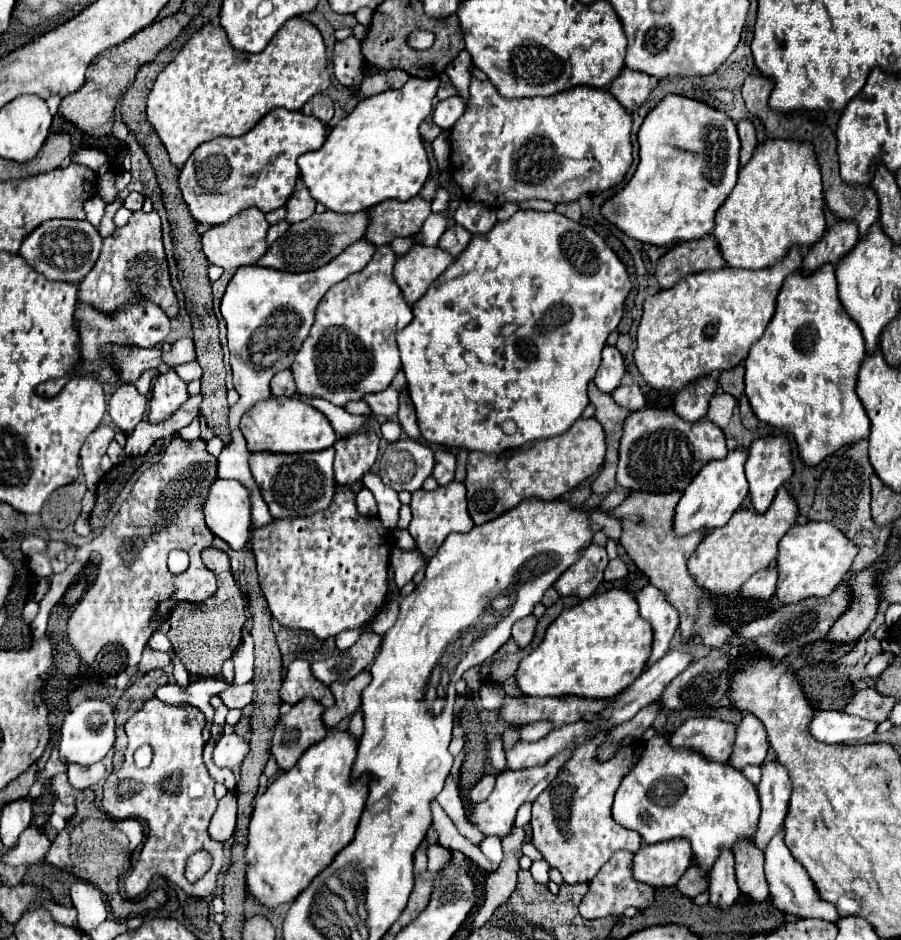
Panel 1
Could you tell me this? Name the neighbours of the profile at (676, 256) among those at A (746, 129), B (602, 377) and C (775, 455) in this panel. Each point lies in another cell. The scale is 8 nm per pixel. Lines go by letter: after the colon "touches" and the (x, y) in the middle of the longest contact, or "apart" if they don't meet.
A: apart
B: apart
C: apart

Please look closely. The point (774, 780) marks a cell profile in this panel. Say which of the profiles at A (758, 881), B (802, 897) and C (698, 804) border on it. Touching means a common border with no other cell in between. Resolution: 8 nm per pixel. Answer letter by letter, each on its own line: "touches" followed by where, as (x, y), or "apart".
A: touches (756, 846)
B: touches (772, 836)
C: touches (759, 813)

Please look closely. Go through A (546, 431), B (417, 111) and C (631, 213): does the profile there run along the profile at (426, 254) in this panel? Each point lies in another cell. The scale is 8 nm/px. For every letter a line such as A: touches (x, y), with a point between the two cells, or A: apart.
A: touches (431, 283)
B: apart
C: apart

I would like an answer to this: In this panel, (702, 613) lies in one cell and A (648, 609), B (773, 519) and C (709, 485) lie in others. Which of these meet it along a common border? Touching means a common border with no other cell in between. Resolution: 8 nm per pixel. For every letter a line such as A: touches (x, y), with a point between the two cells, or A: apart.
A: touches (667, 600)
B: touches (689, 571)
C: touches (672, 522)

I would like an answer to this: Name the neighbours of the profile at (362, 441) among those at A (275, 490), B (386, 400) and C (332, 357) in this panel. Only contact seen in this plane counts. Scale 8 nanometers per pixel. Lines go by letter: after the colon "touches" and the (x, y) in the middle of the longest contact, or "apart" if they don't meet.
A: touches (333, 467)
B: apart
C: apart

